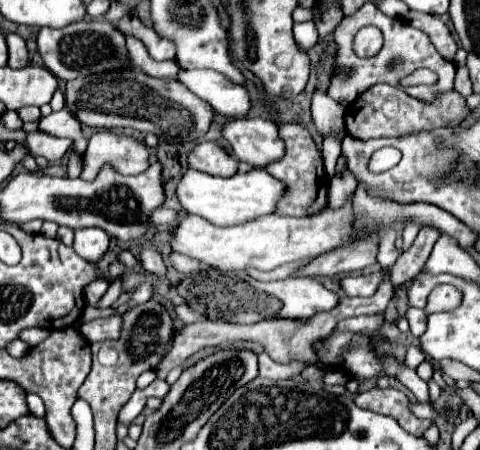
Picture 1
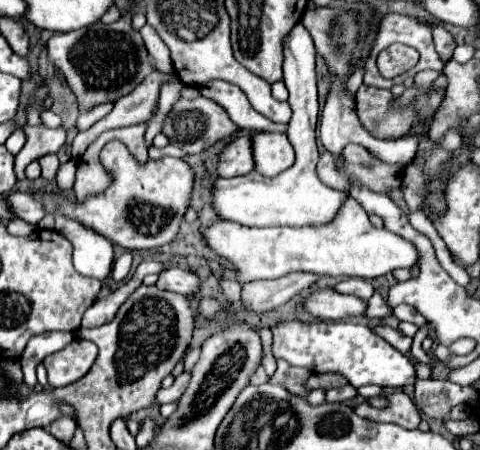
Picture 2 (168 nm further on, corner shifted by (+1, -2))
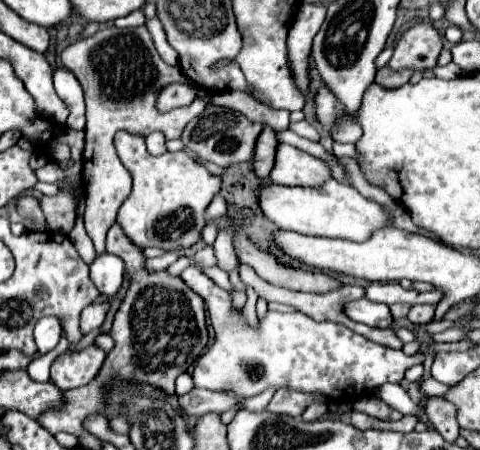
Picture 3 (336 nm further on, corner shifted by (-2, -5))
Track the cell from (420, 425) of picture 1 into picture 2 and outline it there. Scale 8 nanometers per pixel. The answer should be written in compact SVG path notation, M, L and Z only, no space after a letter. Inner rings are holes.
M394 393L388 395L390 407L386 409L374 409L370 407L366 401L362 401L360 405L356 405L354 413L358 417L364 417L368 421L378 421L378 423L396 423L404 429L416 429L420 423L420 413L414 405L414 401L406 395L406 393Z

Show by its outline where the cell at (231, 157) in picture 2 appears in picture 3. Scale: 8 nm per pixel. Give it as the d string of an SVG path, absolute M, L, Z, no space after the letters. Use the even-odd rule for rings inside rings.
M265 126L257 138L255 144L255 158L253 158L253 170L255 174L259 174L259 178L267 178L271 168L273 168L273 160L275 160L275 148L277 148L277 138L273 128Z

